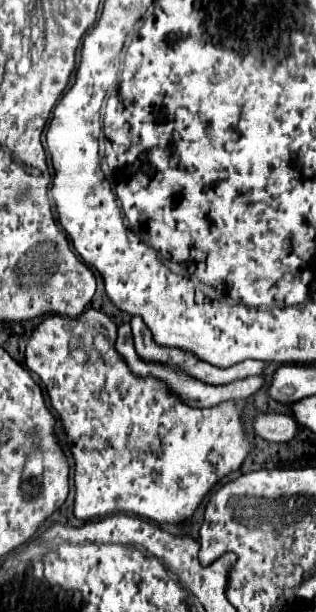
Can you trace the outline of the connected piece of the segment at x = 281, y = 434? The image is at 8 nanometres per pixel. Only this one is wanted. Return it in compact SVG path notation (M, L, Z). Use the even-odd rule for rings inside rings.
M266 413L266 415L258 415L258 419L254 421L254 431L266 441L288 443L296 437L298 423L290 415Z

